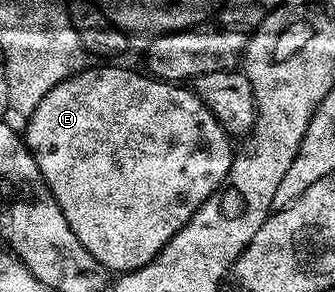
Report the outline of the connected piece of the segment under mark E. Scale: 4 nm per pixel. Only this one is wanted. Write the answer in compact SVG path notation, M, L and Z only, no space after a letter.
M85 67L84 71L66 78L54 90L50 90L50 94L42 98L42 102L38 102L38 110L27 117L28 129L23 129L22 132L25 144L38 162L38 170L42 170L42 178L48 183L48 189L54 194L62 214L66 214L66 222L70 222L70 230L78 234L78 242L82 242L82 246L86 246L86 250L90 250L90 254L94 254L94 258L102 262L102 266L116 274L133 272L136 268L146 266L160 253L166 242L170 242L170 238L174 238L174 234L178 234L178 230L186 226L186 222L202 204L220 189L228 177L234 155L234 144L228 133L191 87L158 80L151 74L141 72L131 72L128 68Z

